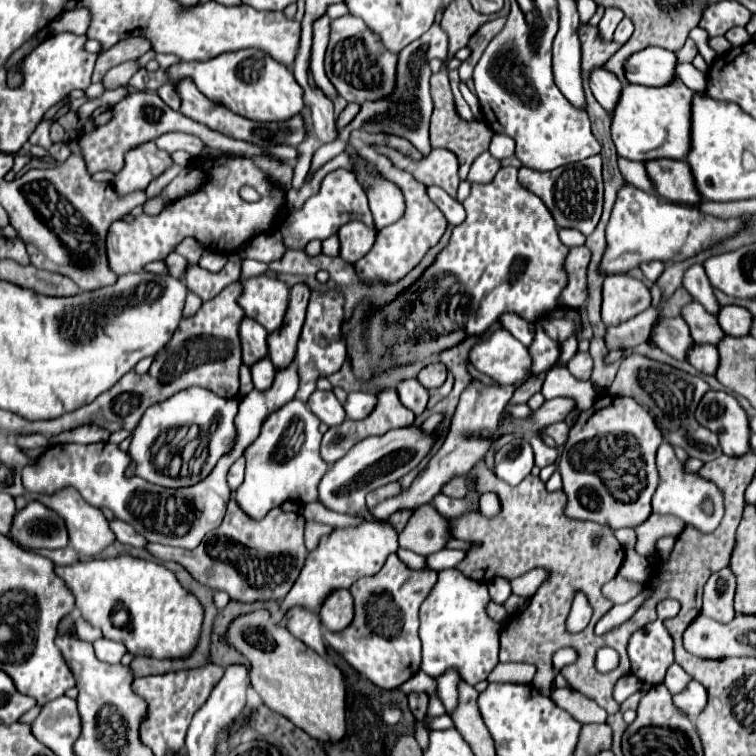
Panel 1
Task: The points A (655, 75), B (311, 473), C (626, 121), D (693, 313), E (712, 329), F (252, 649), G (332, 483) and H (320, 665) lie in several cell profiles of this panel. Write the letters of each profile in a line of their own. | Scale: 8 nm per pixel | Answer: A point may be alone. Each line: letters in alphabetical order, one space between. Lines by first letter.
A
B
C
D E
F H
G

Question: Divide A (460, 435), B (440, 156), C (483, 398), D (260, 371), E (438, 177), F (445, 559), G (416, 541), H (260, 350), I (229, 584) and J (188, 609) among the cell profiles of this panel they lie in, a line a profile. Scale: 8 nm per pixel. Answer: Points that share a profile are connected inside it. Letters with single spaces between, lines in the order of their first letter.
A C
B E
D
F
G
H
I
J

